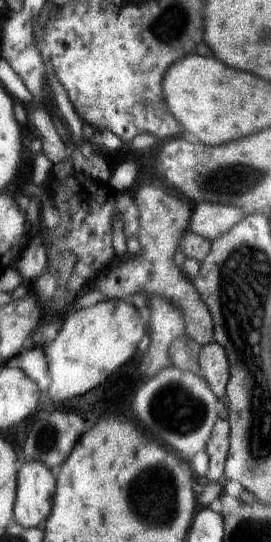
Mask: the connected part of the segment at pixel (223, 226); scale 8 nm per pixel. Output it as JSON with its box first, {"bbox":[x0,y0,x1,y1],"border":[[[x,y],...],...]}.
{"bbox":[188,202,245,241],"border":[[[200,202],[192,207],[188,230],[210,241],[229,232],[245,215],[237,206],[212,202]]]}

